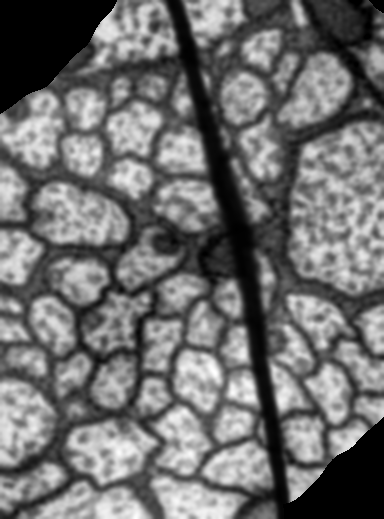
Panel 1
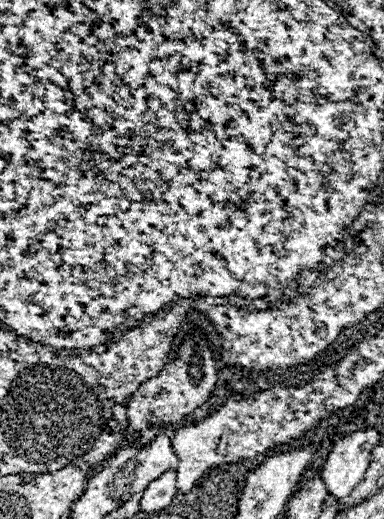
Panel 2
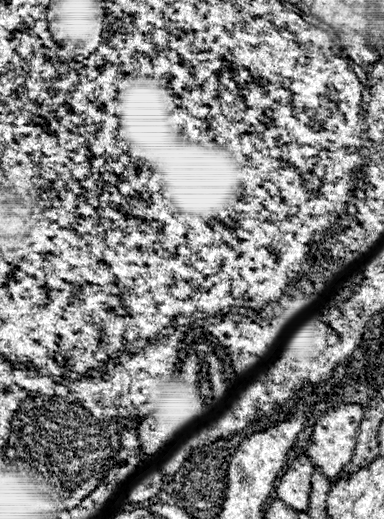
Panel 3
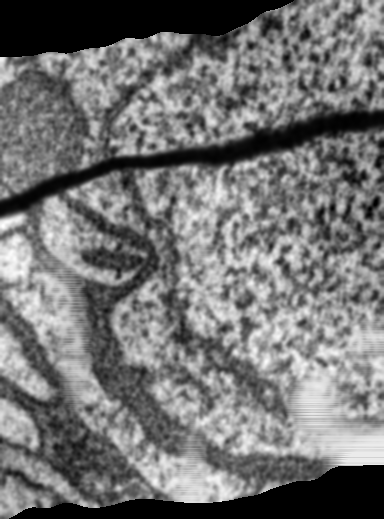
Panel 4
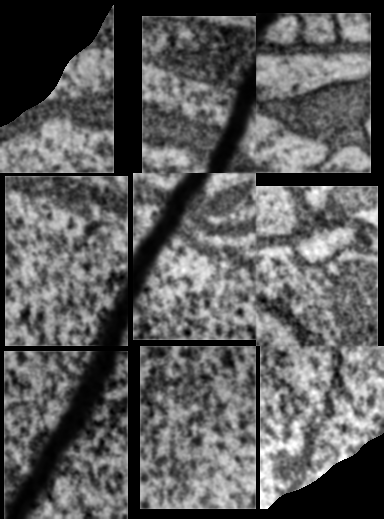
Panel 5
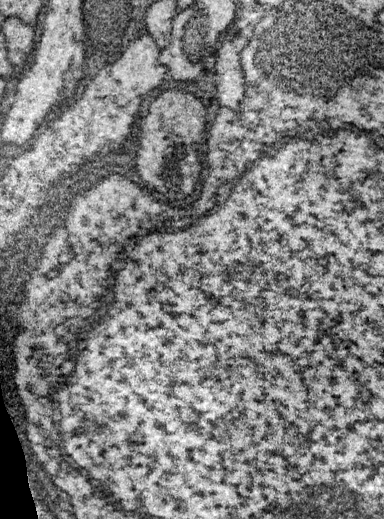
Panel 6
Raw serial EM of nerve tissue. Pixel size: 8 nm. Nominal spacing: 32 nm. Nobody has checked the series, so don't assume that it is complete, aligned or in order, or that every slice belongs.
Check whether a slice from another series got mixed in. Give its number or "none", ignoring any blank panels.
1

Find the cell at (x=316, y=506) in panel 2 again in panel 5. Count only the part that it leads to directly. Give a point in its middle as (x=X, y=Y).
(x=278, y=31)

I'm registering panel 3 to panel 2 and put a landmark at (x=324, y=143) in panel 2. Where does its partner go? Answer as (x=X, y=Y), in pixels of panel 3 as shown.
(x=305, y=151)

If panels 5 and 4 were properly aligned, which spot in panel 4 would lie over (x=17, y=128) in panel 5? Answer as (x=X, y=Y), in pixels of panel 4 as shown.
(x=268, y=456)

